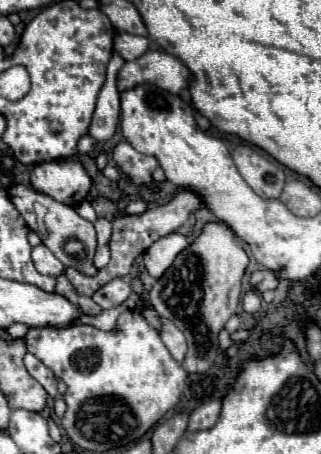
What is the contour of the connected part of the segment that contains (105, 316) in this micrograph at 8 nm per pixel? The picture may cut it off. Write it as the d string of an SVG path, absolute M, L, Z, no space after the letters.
M131 295L125 303L121 303L121 305L117 305L117 307L111 307L111 309L105 309L103 313L99 313L99 315L95 315L95 317L85 317L85 315L81 315L77 323L79 323L79 325L93 325L93 327L97 327L97 329L101 329L101 331L111 331L111 329L115 327L117 317L119 317L125 309L133 309L135 303L137 303L137 295Z

